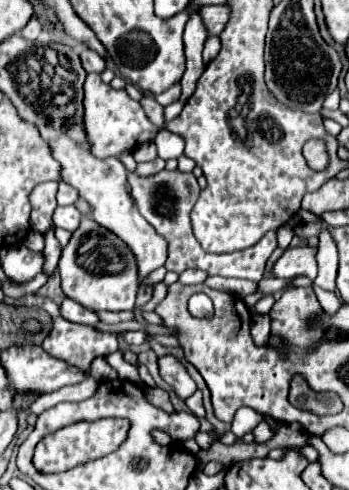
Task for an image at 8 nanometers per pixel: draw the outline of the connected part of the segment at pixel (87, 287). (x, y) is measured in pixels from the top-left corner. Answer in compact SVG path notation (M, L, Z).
M83 218L81 226L73 232L69 244L63 248L59 260L63 292L89 310L133 310L135 294L139 288L137 264L131 250L109 230L93 220Z

